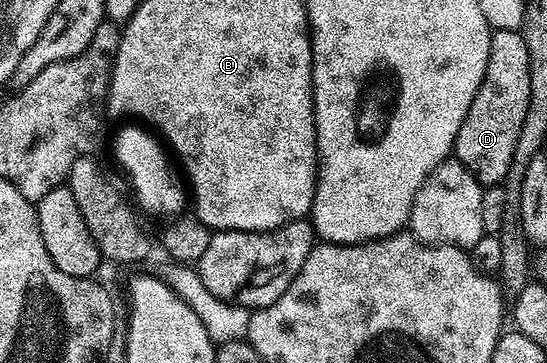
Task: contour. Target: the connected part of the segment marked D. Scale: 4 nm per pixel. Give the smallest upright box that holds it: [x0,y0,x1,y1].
[454,29,530,186]

